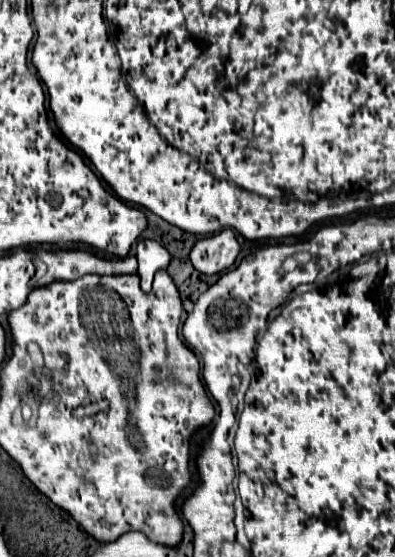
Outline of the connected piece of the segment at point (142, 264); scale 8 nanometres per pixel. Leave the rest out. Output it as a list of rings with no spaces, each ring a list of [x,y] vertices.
[[[140,239],[136,245],[136,259],[138,259],[138,277],[140,277],[140,287],[144,293],[150,293],[152,289],[152,279],[156,271],[166,269],[172,261],[170,253],[158,245],[156,241],[150,239]]]

